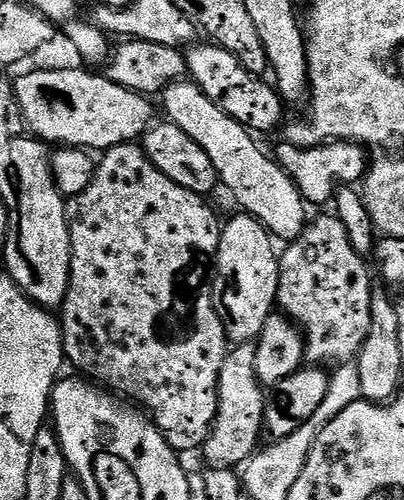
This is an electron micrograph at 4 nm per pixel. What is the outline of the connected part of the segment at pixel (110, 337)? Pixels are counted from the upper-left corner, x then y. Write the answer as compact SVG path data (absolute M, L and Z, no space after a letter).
M128 143L106 150L98 158L95 172L91 174L89 187L67 201L67 222L71 236L71 278L69 291L61 306L61 328L63 331L63 351L68 362L76 365L84 378L90 379L142 407L153 418L156 429L180 455L202 450L207 444L211 426L219 410L219 372L229 352L227 328L219 316L217 290L215 288L215 260L219 254L219 234L221 221L206 205L200 194L189 191L173 179L166 177L147 157L142 144Z

